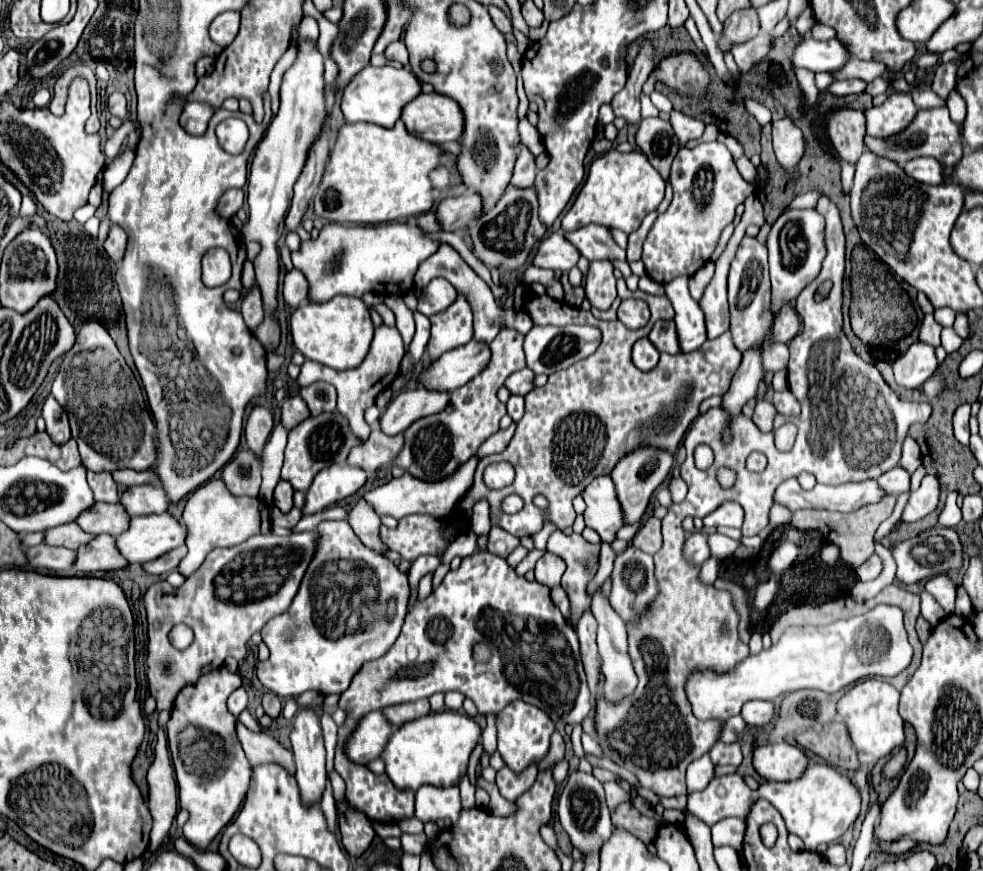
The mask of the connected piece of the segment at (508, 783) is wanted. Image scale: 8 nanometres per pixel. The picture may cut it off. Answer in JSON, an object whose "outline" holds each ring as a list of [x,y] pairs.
{"outline":[[[530,765],[526,771],[522,771],[520,775],[518,773],[512,773],[508,767],[502,767],[498,771],[498,777],[496,777],[496,785],[500,789],[500,795],[506,797],[508,801],[516,801],[526,789],[530,789],[534,785],[538,777],[538,769],[536,765]]]}

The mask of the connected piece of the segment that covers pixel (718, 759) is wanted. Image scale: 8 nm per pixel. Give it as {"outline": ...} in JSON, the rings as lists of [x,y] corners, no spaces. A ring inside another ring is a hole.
{"outline":[[[718,741],[710,749],[710,759],[716,765],[734,765],[734,767],[738,767],[742,763],[740,743],[738,741],[734,741],[734,743],[722,743],[722,741]]]}

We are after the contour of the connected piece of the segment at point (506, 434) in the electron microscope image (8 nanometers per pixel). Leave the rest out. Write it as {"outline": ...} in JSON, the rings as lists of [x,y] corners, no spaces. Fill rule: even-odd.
{"outline":[[[512,423],[506,431],[498,431],[494,437],[490,437],[486,443],[482,443],[482,447],[478,449],[476,455],[486,457],[486,455],[490,455],[490,453],[500,453],[500,451],[504,451],[504,449],[508,447],[514,431],[516,431],[516,423]]]}

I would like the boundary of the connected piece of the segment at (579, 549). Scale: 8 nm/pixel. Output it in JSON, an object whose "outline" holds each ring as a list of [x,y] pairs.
{"outline":[[[556,531],[548,539],[548,551],[566,561],[562,587],[570,599],[570,625],[576,625],[584,611],[590,611],[588,583],[598,571],[600,545],[588,543],[582,535],[564,535]]]}

